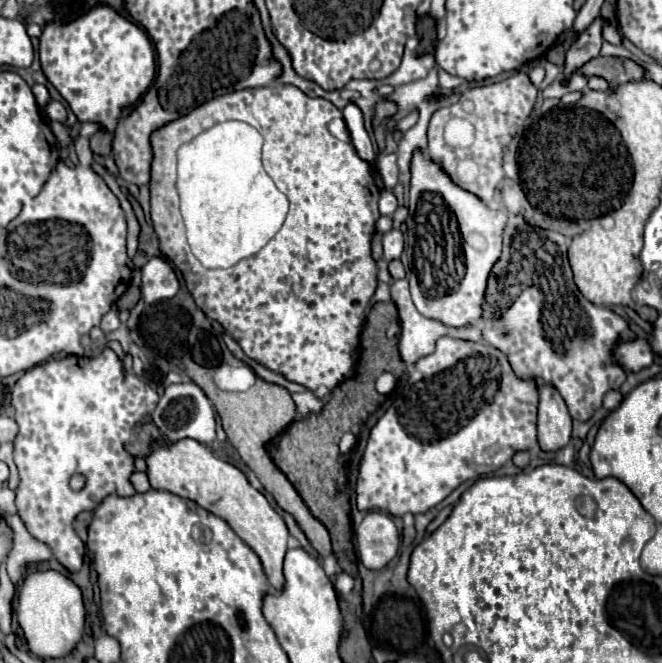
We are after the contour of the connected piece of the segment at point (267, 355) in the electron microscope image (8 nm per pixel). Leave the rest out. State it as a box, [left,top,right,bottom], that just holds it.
[149,85,379,391]

